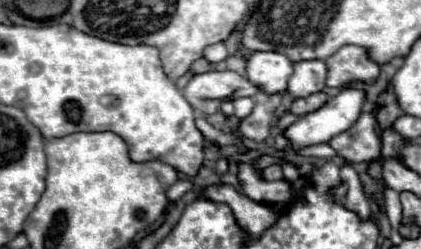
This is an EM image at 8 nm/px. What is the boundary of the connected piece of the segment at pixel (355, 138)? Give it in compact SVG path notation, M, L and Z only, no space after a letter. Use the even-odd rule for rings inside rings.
M381 92L375 104L369 104L361 118L345 132L337 134L329 140L329 146L341 156L347 164L369 164L381 158L375 152L375 114L389 100L387 92Z

